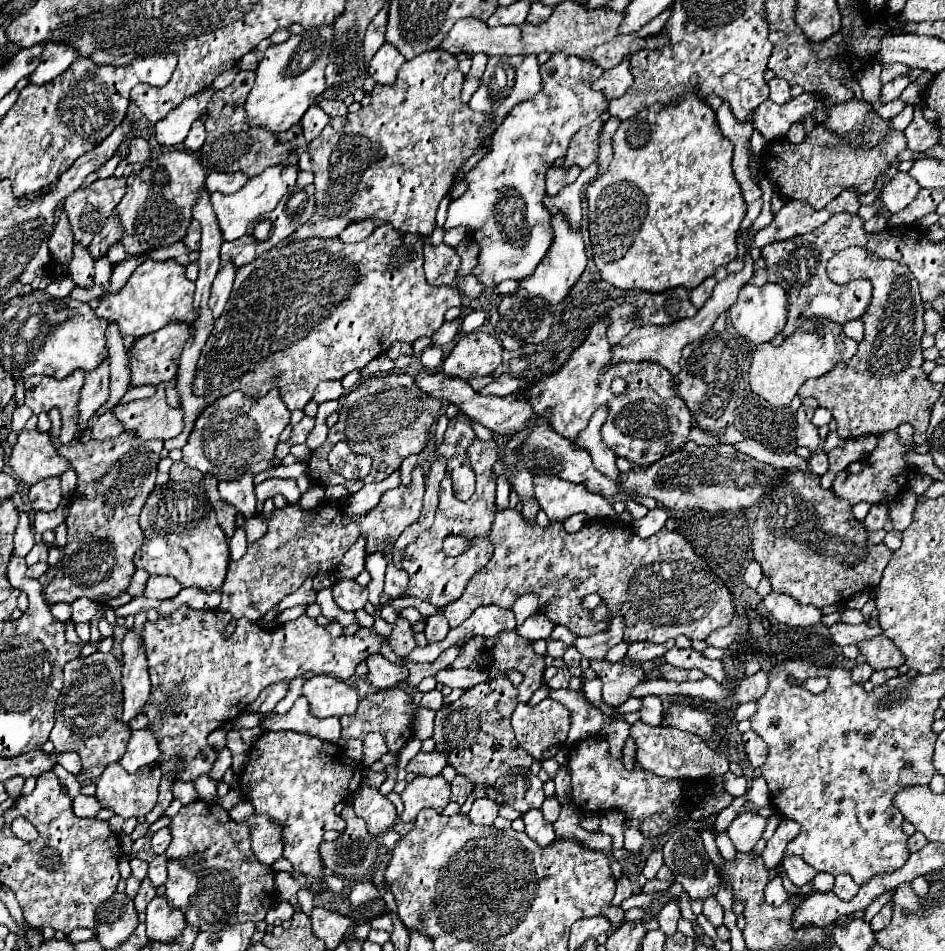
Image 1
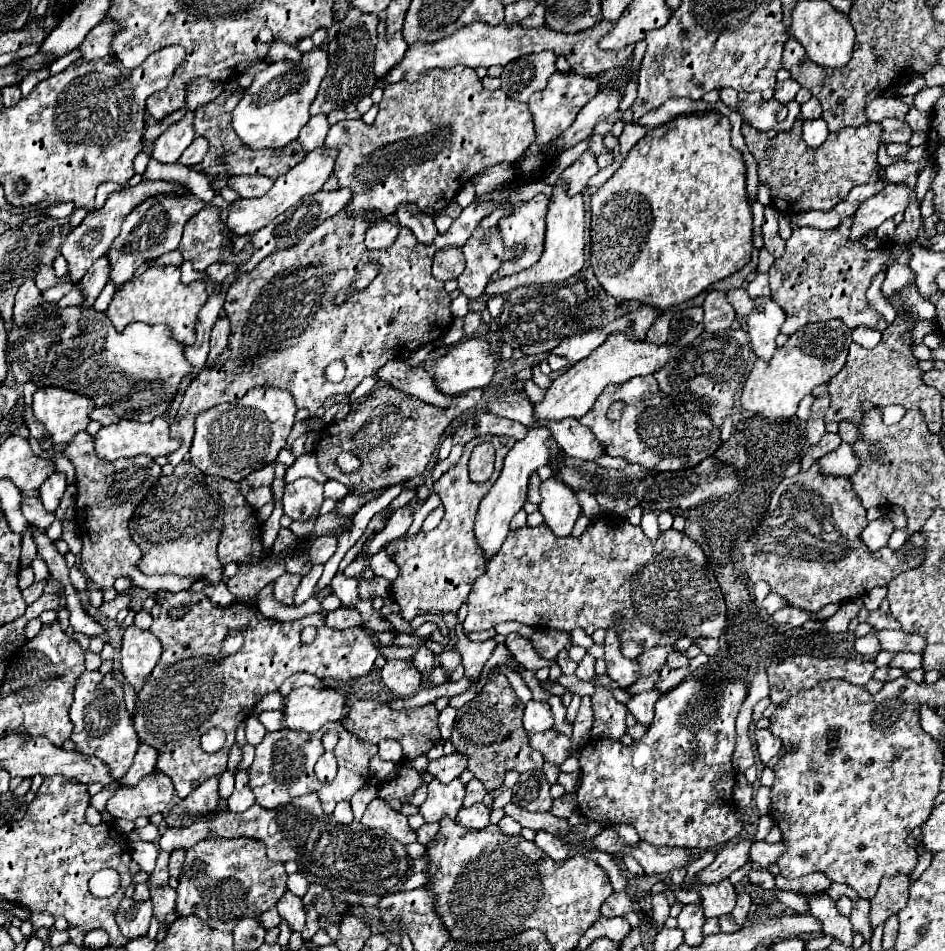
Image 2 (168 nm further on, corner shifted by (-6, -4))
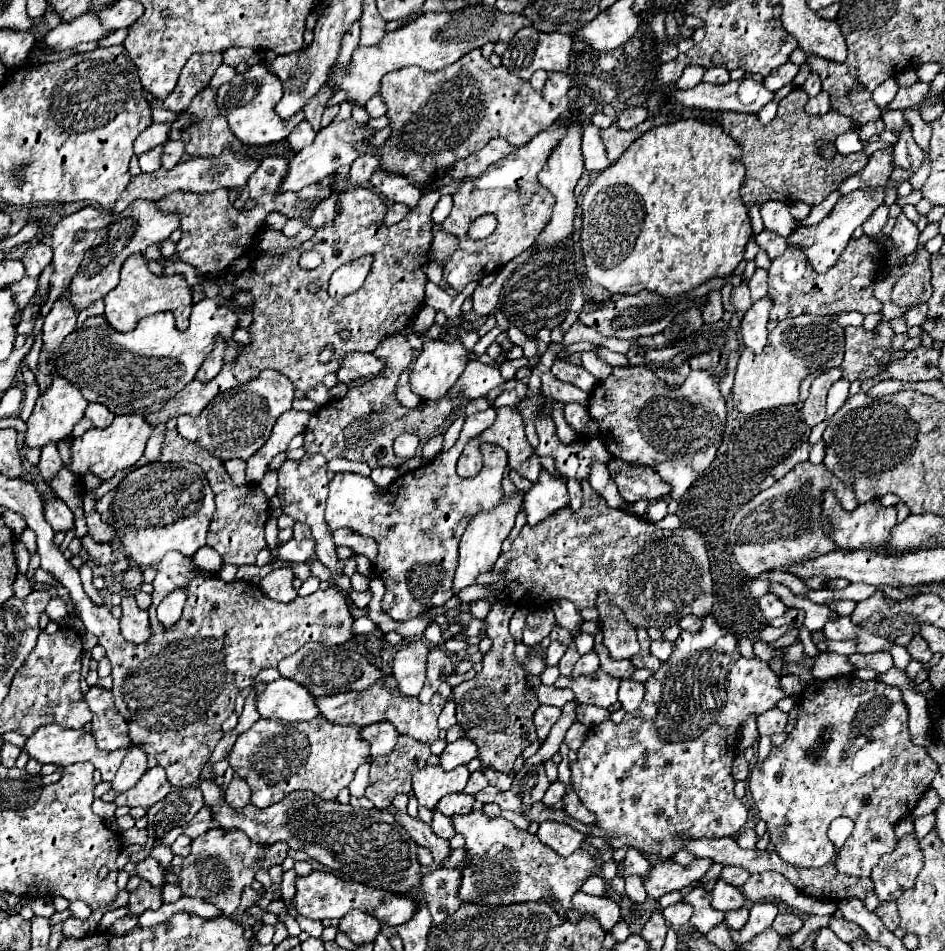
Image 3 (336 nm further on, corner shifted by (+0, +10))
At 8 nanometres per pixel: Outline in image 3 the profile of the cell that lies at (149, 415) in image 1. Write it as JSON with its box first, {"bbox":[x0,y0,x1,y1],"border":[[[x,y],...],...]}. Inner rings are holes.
{"bbox":[67,414,153,482],"border":[[[139,414],[117,416],[109,428],[105,428],[105,430],[91,428],[81,438],[75,438],[71,442],[71,446],[69,446],[71,460],[69,460],[67,470],[71,470],[75,476],[83,476],[87,472],[91,472],[101,482],[109,482],[115,476],[117,470],[131,468],[131,466],[135,466],[139,462],[151,432],[153,432],[153,426],[149,426],[145,422],[145,418],[139,416]]]}

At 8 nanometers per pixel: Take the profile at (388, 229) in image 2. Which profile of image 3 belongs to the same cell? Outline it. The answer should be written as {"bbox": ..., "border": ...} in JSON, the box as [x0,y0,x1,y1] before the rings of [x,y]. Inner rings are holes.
{"bbox":[385,204,411,226],"border":[[[391,204],[391,206],[387,208],[387,214],[385,214],[385,224],[387,224],[387,226],[393,226],[393,224],[401,222],[409,212],[411,212],[411,210],[409,210],[405,204]]]}

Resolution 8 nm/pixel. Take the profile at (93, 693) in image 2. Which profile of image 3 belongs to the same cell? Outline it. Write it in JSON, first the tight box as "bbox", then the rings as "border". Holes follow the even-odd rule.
{"bbox":[83,686,131,750],"border":[[[93,686],[83,700],[89,704],[93,712],[93,736],[101,750],[117,750],[127,748],[131,744],[129,740],[129,728],[123,716],[117,712],[113,704],[111,690],[103,690]]]}

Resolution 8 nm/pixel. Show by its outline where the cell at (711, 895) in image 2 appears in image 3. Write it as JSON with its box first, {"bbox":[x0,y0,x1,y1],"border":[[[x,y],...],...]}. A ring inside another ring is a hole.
{"bbox":[711,880,745,912],"border":[[[717,880],[711,896],[713,896],[713,900],[711,900],[713,908],[723,910],[723,912],[739,910],[739,908],[745,906],[745,898],[743,898],[741,890],[731,886],[731,884],[727,884],[727,882],[723,882],[723,880]]]}

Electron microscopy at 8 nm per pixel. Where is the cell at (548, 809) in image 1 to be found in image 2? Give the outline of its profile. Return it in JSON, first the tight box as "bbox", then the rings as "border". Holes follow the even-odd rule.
{"bbox":[551,794,577,818],"border":[[[563,794],[561,798],[553,800],[553,808],[551,808],[553,816],[569,818],[575,812],[577,812],[577,798],[575,798],[575,794]]]}

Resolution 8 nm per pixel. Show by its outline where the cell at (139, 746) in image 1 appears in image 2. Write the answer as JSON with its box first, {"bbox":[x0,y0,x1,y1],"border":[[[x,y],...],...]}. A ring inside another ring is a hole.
{"bbox":[119,742,159,786],"border":[[[141,742],[133,766],[131,766],[129,772],[119,780],[119,784],[123,784],[123,786],[135,786],[143,776],[147,776],[147,774],[151,774],[151,772],[155,770],[157,758],[159,758],[157,750],[153,750],[153,746],[147,746],[145,742]]]}

